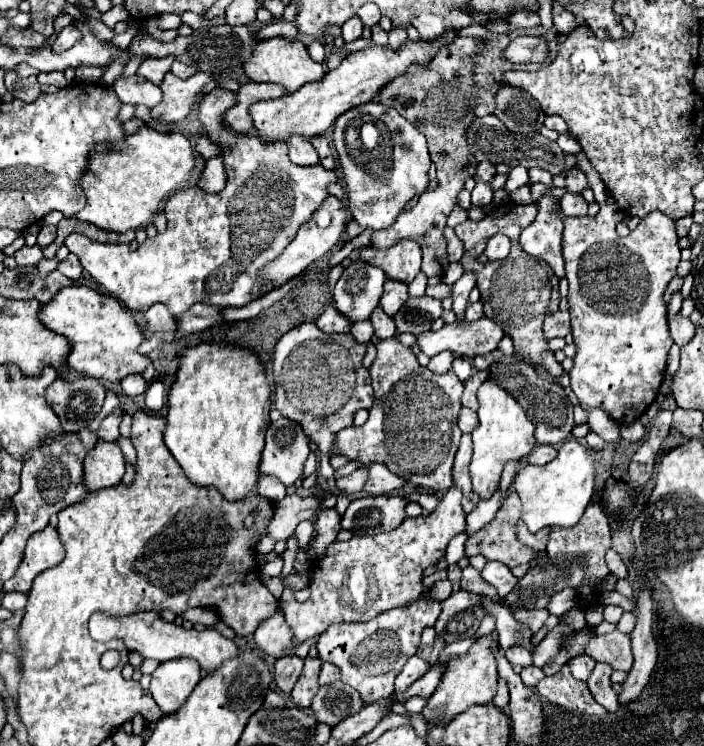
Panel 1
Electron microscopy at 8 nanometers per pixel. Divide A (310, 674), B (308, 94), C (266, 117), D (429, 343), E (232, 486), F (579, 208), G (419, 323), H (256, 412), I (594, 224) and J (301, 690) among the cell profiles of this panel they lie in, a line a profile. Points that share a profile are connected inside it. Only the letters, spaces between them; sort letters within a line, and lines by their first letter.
A J
B C
D
E H
F
G
I

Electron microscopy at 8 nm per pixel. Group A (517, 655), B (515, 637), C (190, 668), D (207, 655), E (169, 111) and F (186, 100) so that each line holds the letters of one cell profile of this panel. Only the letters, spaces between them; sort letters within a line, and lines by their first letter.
A
B
C
D
E F

